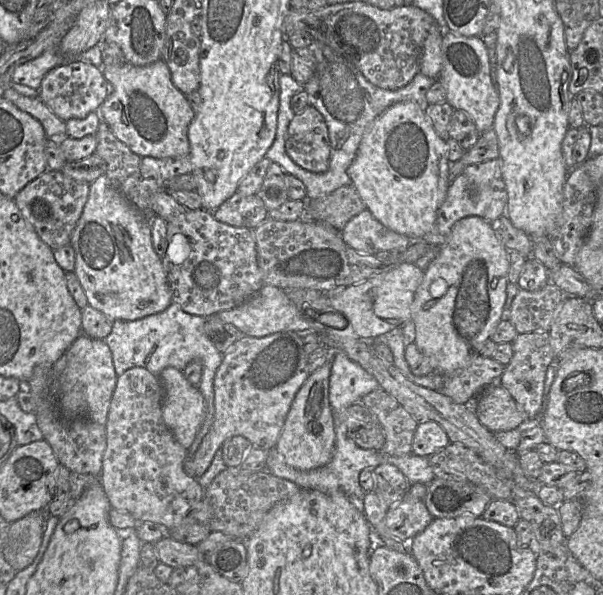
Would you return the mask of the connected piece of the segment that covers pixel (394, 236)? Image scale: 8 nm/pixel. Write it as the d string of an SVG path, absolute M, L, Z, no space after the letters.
M369 210L353 217L341 231L341 237L352 249L374 256L384 250L406 250L413 241L386 228Z

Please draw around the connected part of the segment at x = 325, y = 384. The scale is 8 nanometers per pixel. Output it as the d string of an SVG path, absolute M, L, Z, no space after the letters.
M332 359L309 375L306 382L297 392L278 442L276 451L285 463L294 469L309 471L327 465L335 449L334 415L329 402L329 380Z

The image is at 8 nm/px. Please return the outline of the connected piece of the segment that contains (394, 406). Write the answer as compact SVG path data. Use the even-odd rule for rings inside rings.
M378 389L366 394L357 403L370 409L380 423L385 438L381 452L391 456L412 453L413 438L419 423L394 397Z

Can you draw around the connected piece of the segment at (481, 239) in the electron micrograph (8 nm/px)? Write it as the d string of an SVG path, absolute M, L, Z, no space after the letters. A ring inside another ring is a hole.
M469 216L457 221L437 257L424 271L411 305L411 320L415 325L415 344L431 360L435 371L448 375L465 368L480 355L486 340L490 339L504 318L506 288L508 284L508 250L497 235L492 223Z

